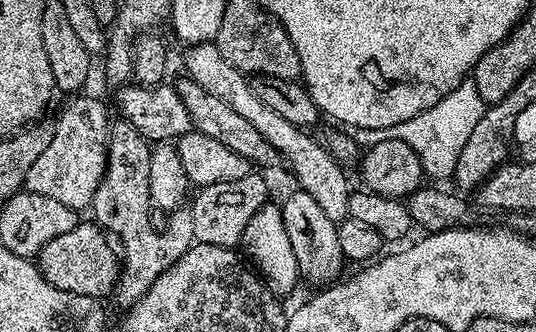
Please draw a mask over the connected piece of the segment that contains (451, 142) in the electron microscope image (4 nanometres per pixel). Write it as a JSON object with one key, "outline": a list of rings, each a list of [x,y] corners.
{"outline":[[[466,79],[461,85],[454,87],[450,95],[434,103],[434,107],[414,115],[414,119],[406,119],[406,123],[398,123],[390,133],[406,143],[406,147],[414,147],[424,168],[425,178],[433,177],[436,180],[433,182],[444,183],[447,177],[449,180],[455,174],[458,155],[462,155],[462,147],[466,147],[466,142],[470,140],[478,119],[482,119],[485,108],[482,95],[478,95],[478,87],[474,87],[471,79]]]}

